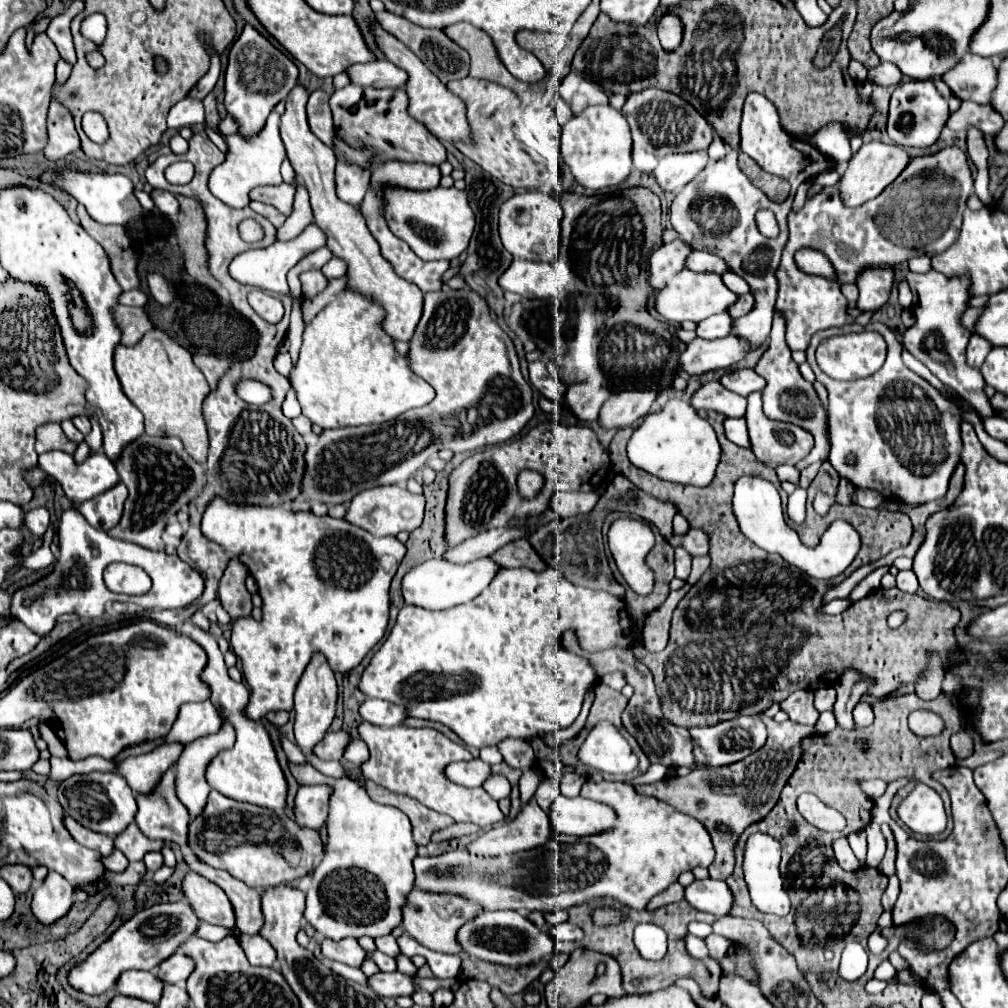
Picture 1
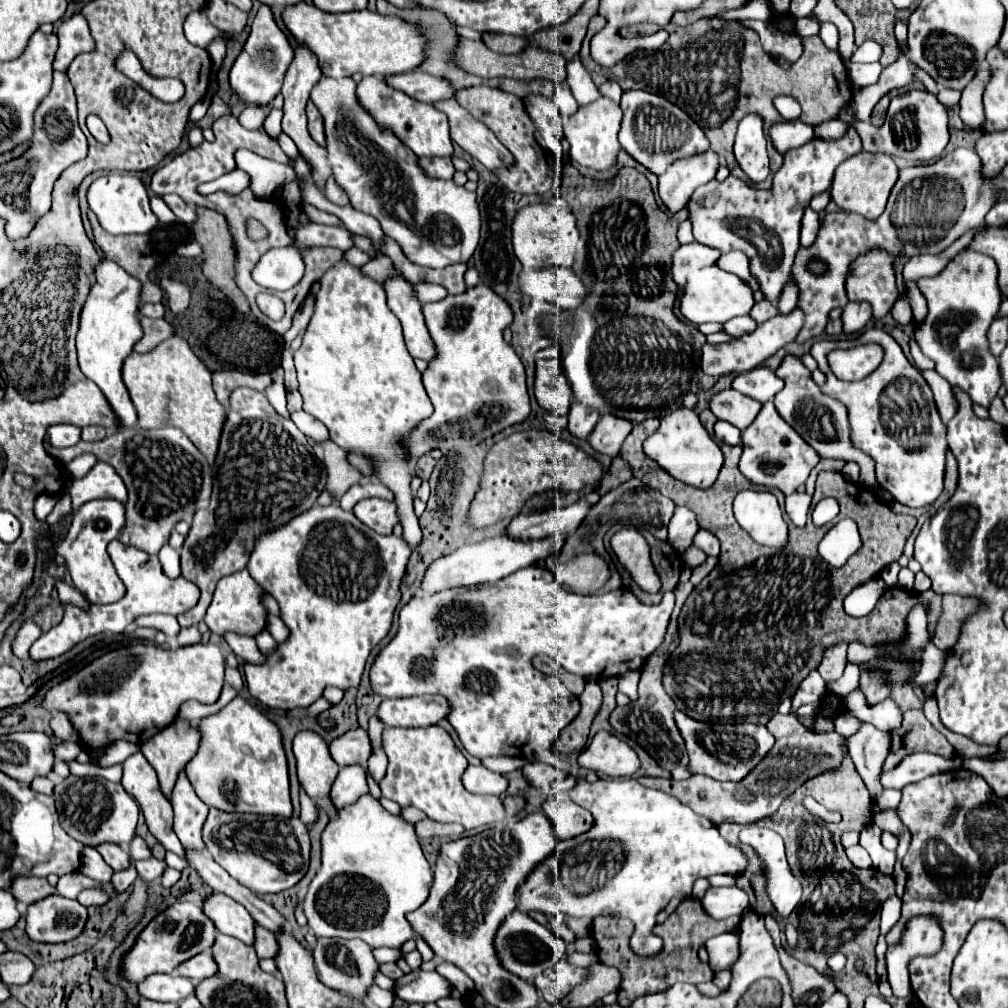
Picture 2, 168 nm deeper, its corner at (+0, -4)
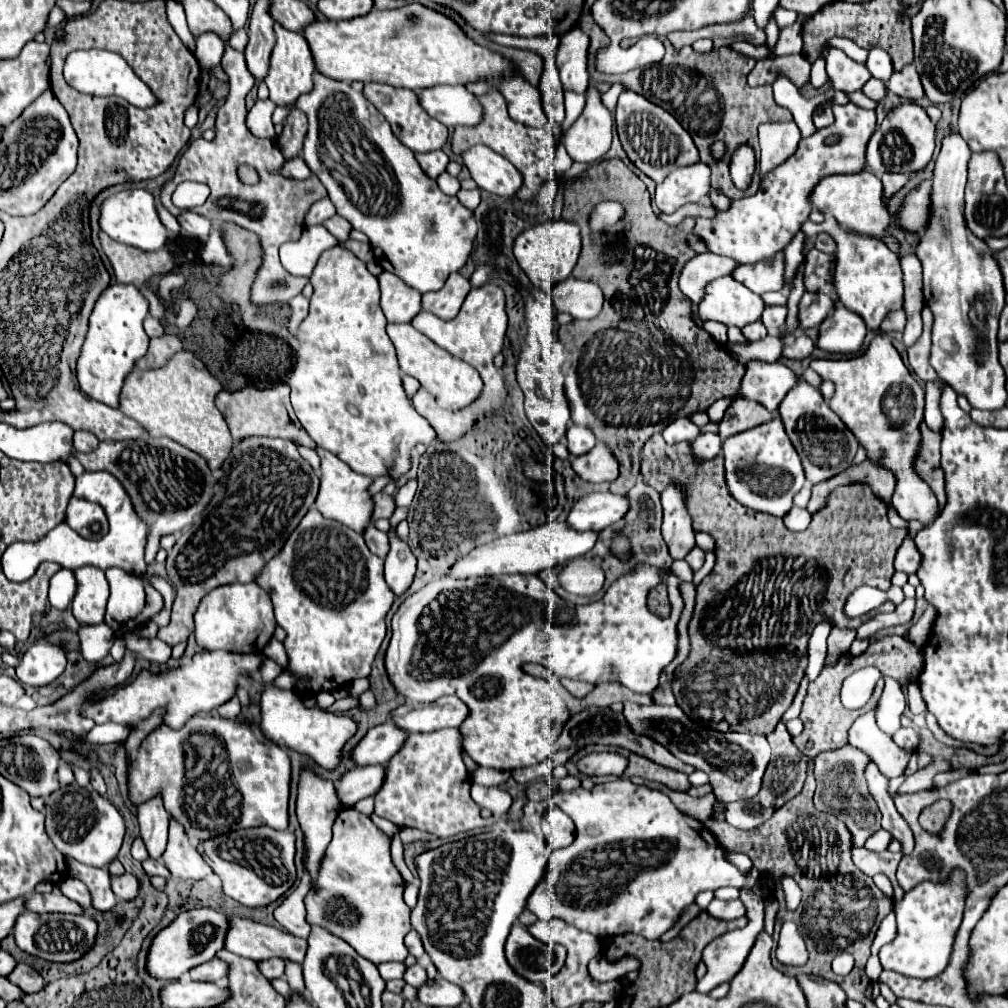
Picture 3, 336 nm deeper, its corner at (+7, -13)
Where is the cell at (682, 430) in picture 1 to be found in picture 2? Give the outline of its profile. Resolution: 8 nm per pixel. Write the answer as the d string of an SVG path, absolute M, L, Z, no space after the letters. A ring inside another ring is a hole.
M685 406L661 418L659 428L651 436L647 436L647 440L643 442L643 452L653 462L657 462L665 472L669 472L669 476L673 476L675 480L681 480L693 488L703 488L703 490L713 486L723 464L721 448L709 436L699 416L691 408L685 408Z

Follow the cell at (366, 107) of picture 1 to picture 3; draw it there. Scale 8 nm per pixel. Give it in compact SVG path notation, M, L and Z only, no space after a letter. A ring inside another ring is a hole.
M366 83L364 85L364 95L386 117L386 121L390 123L394 135L400 139L400 143L410 147L414 153L436 151L436 149L442 149L442 145L446 143L446 139L448 139L446 125L442 125L440 121L434 121L418 105L418 93L414 93L410 89L396 89L396 87L382 85L382 83Z

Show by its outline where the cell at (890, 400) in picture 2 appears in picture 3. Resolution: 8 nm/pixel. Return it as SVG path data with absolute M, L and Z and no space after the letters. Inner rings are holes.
M876 335L864 355L852 359L812 359L810 367L836 385L836 393L830 399L830 409L846 423L846 427L868 449L868 457L882 461L898 477L896 491L890 505L906 521L920 521L924 527L940 515L938 499L932 489L914 471L914 459L920 445L920 423L924 417L924 387L910 375L900 353L892 341L884 335Z

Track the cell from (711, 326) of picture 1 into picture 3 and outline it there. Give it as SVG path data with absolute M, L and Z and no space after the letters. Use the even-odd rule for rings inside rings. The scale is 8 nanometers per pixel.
M758 321L758 323L750 323L750 325L746 325L746 327L742 327L742 333L746 335L746 339L750 339L750 341L756 341L756 339L764 339L768 333L766 333L766 327L762 325L762 321Z

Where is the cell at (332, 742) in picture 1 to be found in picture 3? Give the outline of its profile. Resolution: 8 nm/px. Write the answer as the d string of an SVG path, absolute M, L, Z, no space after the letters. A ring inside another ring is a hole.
M394 723L376 725L354 749L354 761L358 765L386 765L390 757L402 749L402 741L406 741L406 737L408 733L398 729Z

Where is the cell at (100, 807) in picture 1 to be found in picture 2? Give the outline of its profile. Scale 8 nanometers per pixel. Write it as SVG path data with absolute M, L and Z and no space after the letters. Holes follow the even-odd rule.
M67 776L55 786L55 804L63 830L85 846L113 842L127 848L135 836L139 806L125 788L121 788L121 784L113 784L105 778Z

